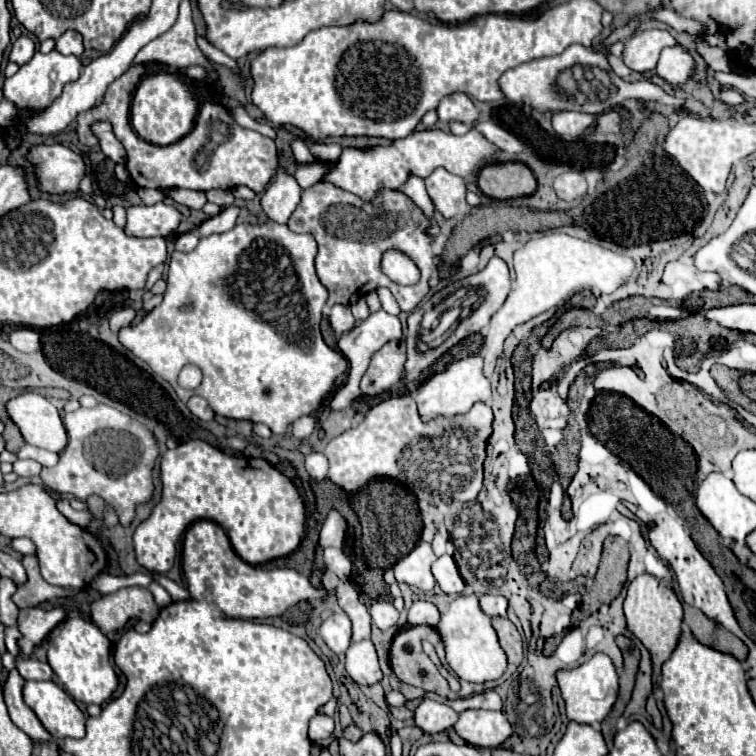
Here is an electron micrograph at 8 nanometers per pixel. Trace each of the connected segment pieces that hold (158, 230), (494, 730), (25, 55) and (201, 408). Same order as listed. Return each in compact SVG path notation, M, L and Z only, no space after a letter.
M157 202L153 206L131 206L127 210L127 226L125 232L129 236L149 238L149 236L163 236L167 238L177 230L183 216L175 206L165 202Z
M465 710L453 728L467 744L479 748L497 748L513 734L509 720L499 710Z
M23 34L23 36L19 36L19 38L15 40L15 44L11 46L9 60L11 60L11 62L17 62L17 64L21 66L21 64L25 64L25 62L29 62L29 60L33 58L33 52L35 52L33 40Z
M191 396L189 402L187 402L187 408L189 408L199 420L203 420L203 422L213 420L213 416L215 416L215 412L209 408L207 400L201 398L201 396Z

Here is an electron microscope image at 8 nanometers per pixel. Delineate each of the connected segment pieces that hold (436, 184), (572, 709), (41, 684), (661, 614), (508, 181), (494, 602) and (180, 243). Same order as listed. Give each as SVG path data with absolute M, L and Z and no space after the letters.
M437 168L431 176L425 178L425 184L435 208L445 218L463 218L471 210L471 206L465 202L467 188L461 176Z
M595 654L589 662L581 664L579 668L573 670L559 670L557 672L557 682L561 688L561 696L565 700L567 708L567 718L571 722L579 724L601 724L613 704L617 702L617 692L619 692L619 678L615 672L615 666L607 654Z
M27 680L23 686L23 700L55 742L85 736L85 714L53 680Z
M651 574L637 576L627 590L625 598L625 618L629 630L647 646L653 660L653 680L655 684L661 682L661 664L671 656L671 652L677 648L679 636L681 636L681 622L683 622L683 606L675 594L673 588L665 586L659 578Z
M507 162L487 166L479 172L479 188L489 198L509 200L531 196L537 188L533 172L521 162Z
M485 594L485 596L481 596L481 606L487 616L505 616L505 612L507 612L507 600L503 596Z
M185 232L185 234L179 234L177 240L175 240L175 250L181 250L181 252L191 252L199 242L199 236L193 232Z

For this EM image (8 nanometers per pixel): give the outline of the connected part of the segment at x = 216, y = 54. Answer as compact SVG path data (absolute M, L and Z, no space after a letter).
M197 38L197 42L199 42L199 48L205 52L205 56L211 60L211 62L215 62L215 64L221 64L221 66L227 66L235 76L239 76L241 80L243 80L243 76L241 76L241 68L239 68L239 64L233 60L233 58L229 58L225 52L221 52L221 50L217 50L215 46L211 46L205 38Z

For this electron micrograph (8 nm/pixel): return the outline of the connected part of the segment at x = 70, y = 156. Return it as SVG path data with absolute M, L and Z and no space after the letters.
M53 144L53 146L35 146L29 152L29 160L35 166L39 176L39 186L49 194L77 192L79 182L85 174L85 162L73 150Z

